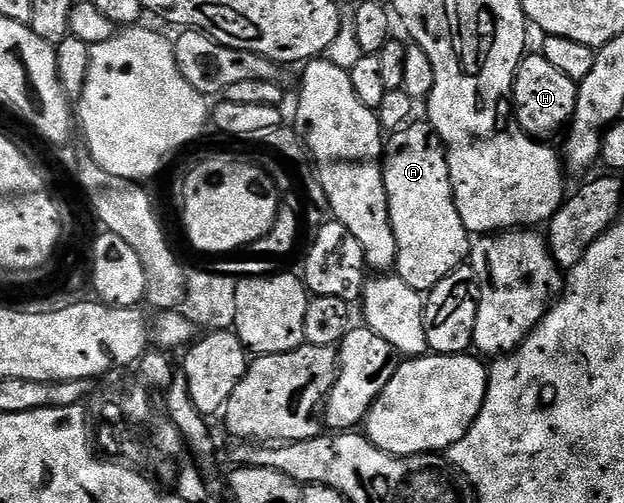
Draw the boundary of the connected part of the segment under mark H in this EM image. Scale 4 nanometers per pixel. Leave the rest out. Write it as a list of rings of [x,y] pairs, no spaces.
[[[531,52],[524,57],[519,63],[519,70],[515,73],[515,88],[513,91],[513,122],[518,129],[524,134],[531,135],[536,140],[550,139],[550,134],[555,134],[564,129],[570,123],[575,105],[577,104],[577,92],[579,87],[569,76],[565,76],[565,72],[553,68],[553,64],[549,64],[549,60],[543,58],[542,53]]]

